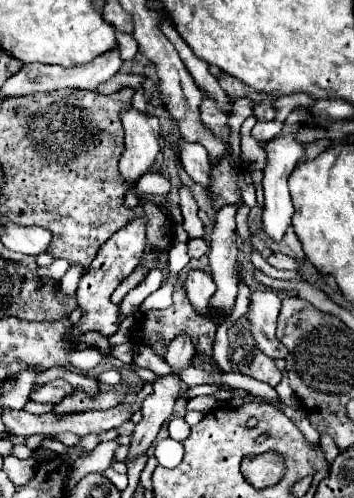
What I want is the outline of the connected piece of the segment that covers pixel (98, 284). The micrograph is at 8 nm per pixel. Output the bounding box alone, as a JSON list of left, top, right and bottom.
[68,218,146,342]

